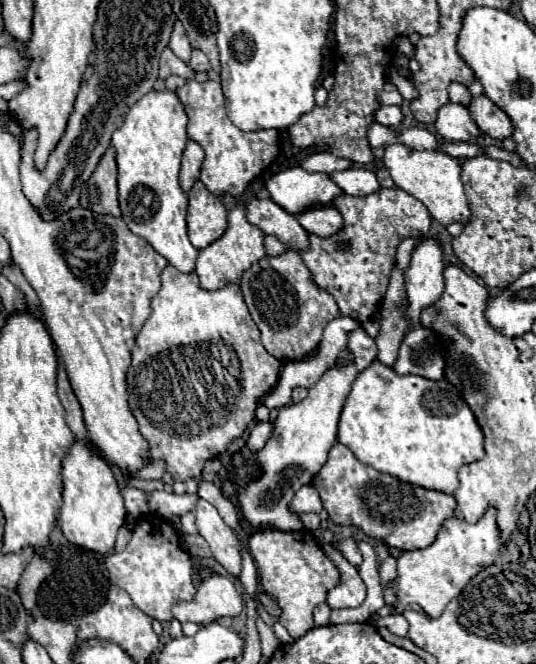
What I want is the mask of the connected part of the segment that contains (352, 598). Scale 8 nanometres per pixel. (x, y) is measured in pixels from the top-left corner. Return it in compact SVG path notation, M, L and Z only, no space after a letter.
M323 545L323 551L329 553L329 557L335 561L335 565L341 571L341 583L329 591L327 603L331 609L345 609L345 607L359 607L365 601L367 589L361 581L357 567L353 567L339 551L335 551L331 545Z

